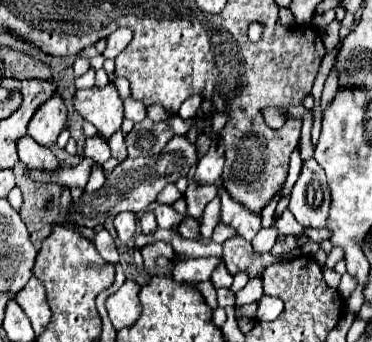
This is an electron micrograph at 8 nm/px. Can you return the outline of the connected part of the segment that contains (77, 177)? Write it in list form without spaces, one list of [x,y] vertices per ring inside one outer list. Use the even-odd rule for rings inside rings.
[[[83,159],[79,165],[65,167],[59,165],[57,171],[33,171],[29,169],[27,175],[35,183],[55,183],[55,185],[67,185],[67,187],[85,187],[89,181],[89,175],[97,163],[93,159]]]

